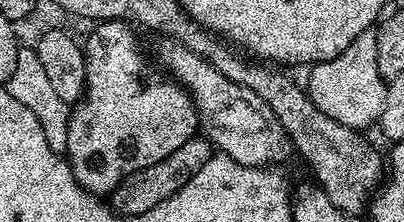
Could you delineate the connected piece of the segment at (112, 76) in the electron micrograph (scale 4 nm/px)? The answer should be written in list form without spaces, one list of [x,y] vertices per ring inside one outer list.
[[[119,19],[98,22],[97,29],[111,33],[114,43],[113,46],[103,45],[100,49],[93,48],[91,53],[89,51],[87,87],[82,101],[78,102],[67,123],[69,139],[65,156],[71,164],[77,183],[88,195],[110,195],[116,192],[126,177],[173,155],[173,151],[196,136],[199,129],[199,115],[195,111],[195,104],[191,102],[191,94],[186,89],[171,79],[162,81],[159,77],[151,77],[147,81],[147,63],[138,53],[138,43],[131,41],[131,33],[126,27],[128,28]]]

